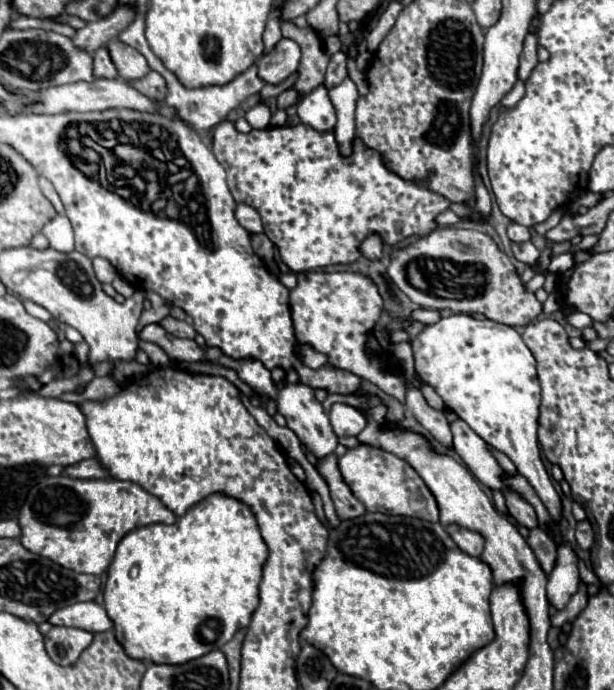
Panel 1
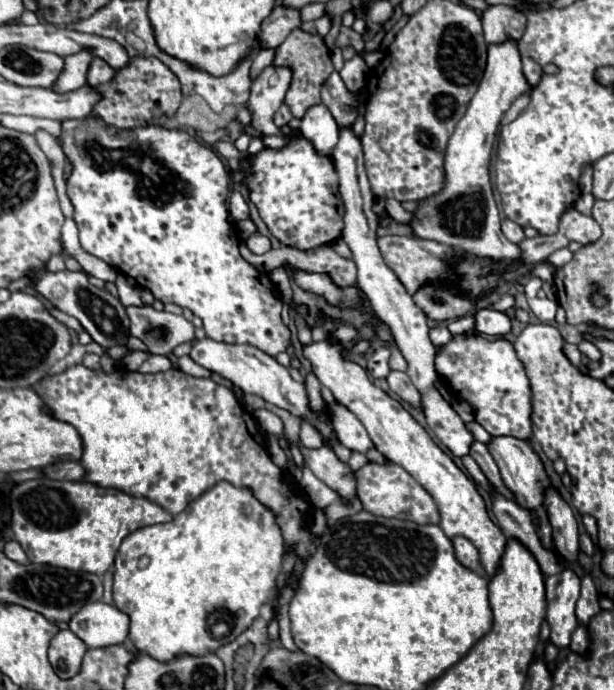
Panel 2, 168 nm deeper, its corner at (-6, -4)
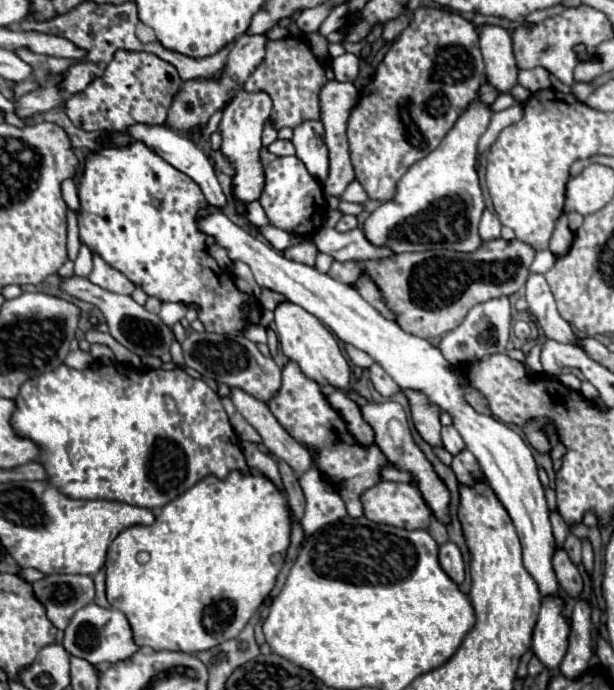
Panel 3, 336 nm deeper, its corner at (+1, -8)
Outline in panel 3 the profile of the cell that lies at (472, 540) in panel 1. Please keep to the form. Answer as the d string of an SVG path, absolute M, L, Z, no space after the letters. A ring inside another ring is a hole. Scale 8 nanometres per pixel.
M444 543L440 545L440 553L438 553L438 561L442 571L454 581L454 583L462 583L464 581L464 561L462 561L462 553L458 551L458 547L454 543Z

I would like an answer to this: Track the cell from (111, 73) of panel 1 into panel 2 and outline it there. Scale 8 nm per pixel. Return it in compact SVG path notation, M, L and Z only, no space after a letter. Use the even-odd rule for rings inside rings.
M95 57L95 59L91 61L89 73L87 73L87 83L89 83L91 87L103 87L103 85L111 83L113 77L115 77L115 69L113 69L107 61L103 61L103 59L99 59L99 57Z

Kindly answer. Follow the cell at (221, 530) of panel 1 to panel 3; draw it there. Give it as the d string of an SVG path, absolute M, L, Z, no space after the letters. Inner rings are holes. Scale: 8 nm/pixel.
M232 471L226 479L206 475L194 487L190 487L186 493L178 495L168 505L164 505L160 509L160 513L156 515L156 521L152 525L132 525L132 527L124 529L110 543L104 565L107 600L110 601L110 605L114 609L122 611L128 617L130 627L134 631L134 641L138 647L152 647L154 651L184 651L184 653L208 651L208 649L212 649L212 647L216 647L228 639L234 639L244 629L244 625L254 615L254 611L262 605L262 601L268 597L268 593L272 591L276 577L284 565L286 551L290 547L290 525L292 525L292 521L290 521L290 509L288 509L286 493L282 493L266 475L254 473L254 471L248 471L248 473Z

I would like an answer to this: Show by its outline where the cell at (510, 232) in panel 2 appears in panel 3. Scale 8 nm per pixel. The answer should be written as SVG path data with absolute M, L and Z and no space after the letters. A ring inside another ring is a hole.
M484 209L484 213L482 213L482 219L480 219L480 225L478 225L478 233L480 233L480 237L484 239L484 241L488 241L488 239L496 239L496 237L500 237L500 221L498 221L498 217L496 215L492 215L488 209Z

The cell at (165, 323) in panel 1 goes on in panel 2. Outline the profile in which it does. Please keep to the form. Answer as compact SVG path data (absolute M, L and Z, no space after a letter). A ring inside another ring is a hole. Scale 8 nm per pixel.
M151 305L127 307L131 335L145 341L153 355L169 355L177 345L195 339L195 327L183 315L155 311Z

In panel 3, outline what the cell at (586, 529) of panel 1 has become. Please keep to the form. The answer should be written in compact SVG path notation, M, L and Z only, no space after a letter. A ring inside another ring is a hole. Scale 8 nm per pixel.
M568 533L566 543L564 543L564 551L568 553L568 557L574 565L580 565L580 539L576 535Z

